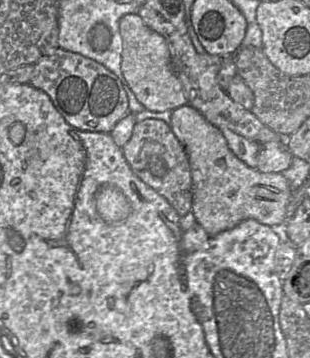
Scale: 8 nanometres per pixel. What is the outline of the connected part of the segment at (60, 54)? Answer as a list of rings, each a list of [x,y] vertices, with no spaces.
[[[60,47],[53,53],[43,56],[34,64],[29,84],[44,91],[65,121],[82,131],[111,133],[116,123],[129,113],[127,93],[114,73],[90,58]]]

